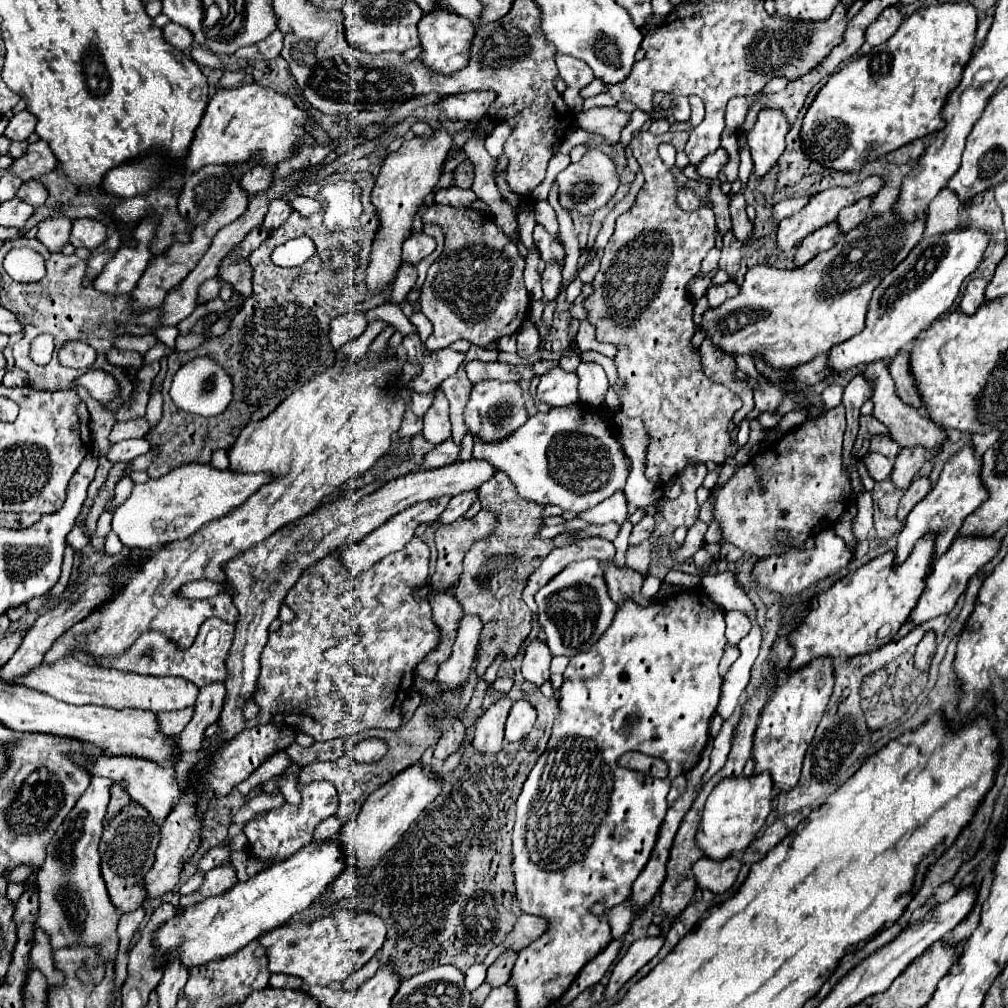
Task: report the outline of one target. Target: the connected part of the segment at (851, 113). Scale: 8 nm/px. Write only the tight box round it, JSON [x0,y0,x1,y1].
[802,1,978,171]

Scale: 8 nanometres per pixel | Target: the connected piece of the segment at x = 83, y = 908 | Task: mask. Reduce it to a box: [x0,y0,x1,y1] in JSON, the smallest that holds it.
[38,777,120,985]

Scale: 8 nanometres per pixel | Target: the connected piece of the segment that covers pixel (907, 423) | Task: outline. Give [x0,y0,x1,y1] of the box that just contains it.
[862,361,948,449]

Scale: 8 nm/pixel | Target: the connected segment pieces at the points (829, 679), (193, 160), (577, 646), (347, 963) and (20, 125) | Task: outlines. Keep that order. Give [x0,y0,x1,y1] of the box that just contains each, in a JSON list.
[[754,657,834,791],[182,83,310,175],[536,559,616,657],[258,909,386,985],[4,111,36,141]]

